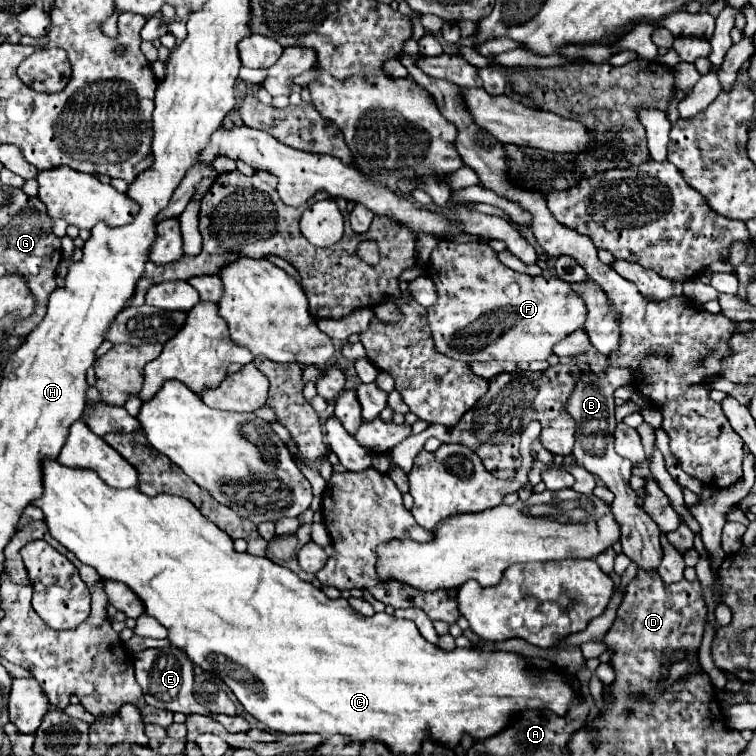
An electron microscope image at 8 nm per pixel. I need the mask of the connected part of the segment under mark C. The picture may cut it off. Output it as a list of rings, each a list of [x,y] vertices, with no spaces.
[[[46,461],[44,463],[44,495],[38,499],[36,507],[44,511],[46,525],[50,529],[50,535],[58,539],[68,551],[72,551],[82,563],[94,567],[98,575],[106,581],[122,581],[126,583],[146,605],[146,613],[152,615],[154,619],[160,621],[168,629],[168,639],[174,647],[182,649],[192,663],[198,667],[218,675],[238,697],[238,701],[244,705],[244,709],[256,717],[260,723],[266,727],[280,731],[280,733],[320,733],[322,737],[330,737],[336,733],[342,733],[348,737],[348,741],[360,741],[366,743],[370,739],[386,745],[394,755],[418,755],[422,751],[422,743],[426,737],[438,745],[444,747],[458,747],[462,741],[462,735],[470,735],[474,741],[488,739],[496,735],[498,731],[504,731],[512,719],[526,711],[526,709],[538,709],[538,711],[554,711],[558,717],[564,717],[572,705],[578,703],[578,693],[570,685],[572,679],[568,673],[554,673],[552,669],[546,669],[544,673],[534,671],[534,665],[520,657],[518,653],[510,651],[482,651],[478,647],[468,647],[468,649],[452,649],[444,651],[418,633],[414,621],[408,619],[398,619],[388,613],[376,613],[374,617],[364,617],[358,615],[356,611],[350,609],[350,603],[344,597],[330,599],[326,593],[318,587],[314,587],[308,581],[302,581],[296,573],[290,569],[272,563],[268,557],[254,557],[248,553],[236,553],[232,549],[232,539],[218,529],[212,521],[208,521],[188,499],[184,497],[172,497],[172,495],[158,495],[158,497],[148,497],[142,495],[138,489],[112,489],[106,487],[94,475],[94,471],[74,471],[70,467],[62,467],[56,461]]]

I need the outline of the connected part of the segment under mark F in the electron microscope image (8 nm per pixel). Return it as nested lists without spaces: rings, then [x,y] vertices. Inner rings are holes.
[[[440,241],[430,255],[430,263],[424,271],[436,287],[436,303],[426,311],[430,335],[438,353],[472,363],[472,361],[546,361],[552,355],[554,343],[562,341],[572,331],[580,329],[586,321],[586,307],[582,299],[570,289],[570,283],[558,279],[556,275],[530,277],[504,267],[496,251],[486,243],[452,243]]]

